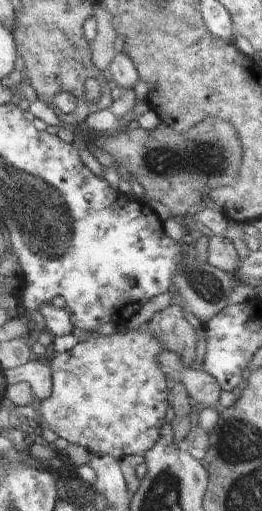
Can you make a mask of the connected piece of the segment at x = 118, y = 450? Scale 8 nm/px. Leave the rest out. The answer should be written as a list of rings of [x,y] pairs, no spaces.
[[[146,327],[92,337],[58,353],[51,362],[52,395],[35,404],[43,428],[49,427],[59,438],[86,447],[92,456],[110,455],[120,461],[126,455],[147,454],[161,435],[170,392],[166,388],[166,375],[158,365],[158,353],[164,347]]]

